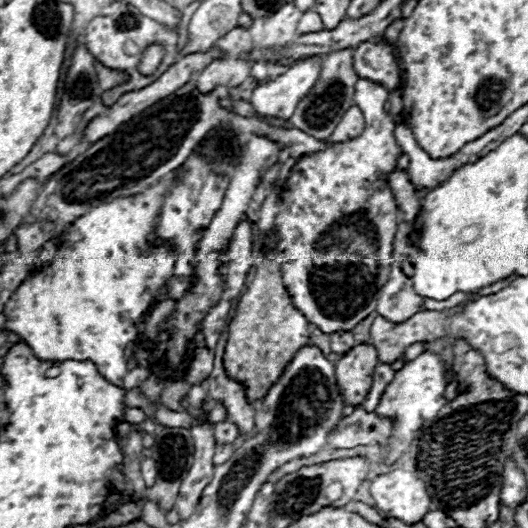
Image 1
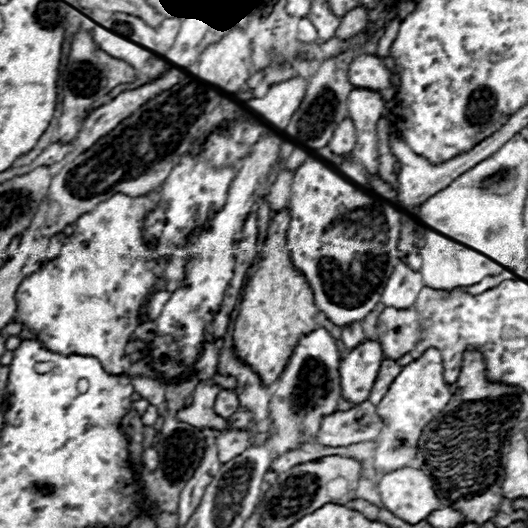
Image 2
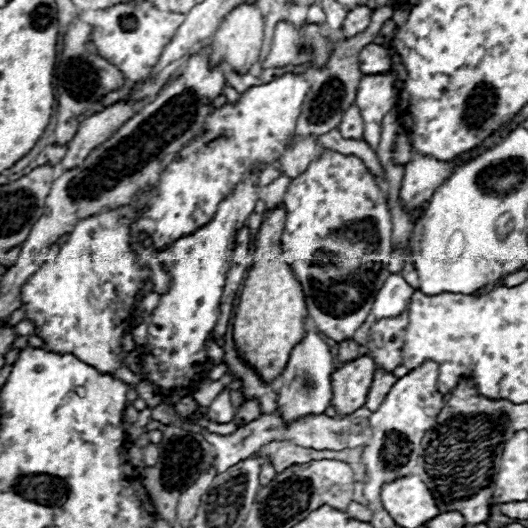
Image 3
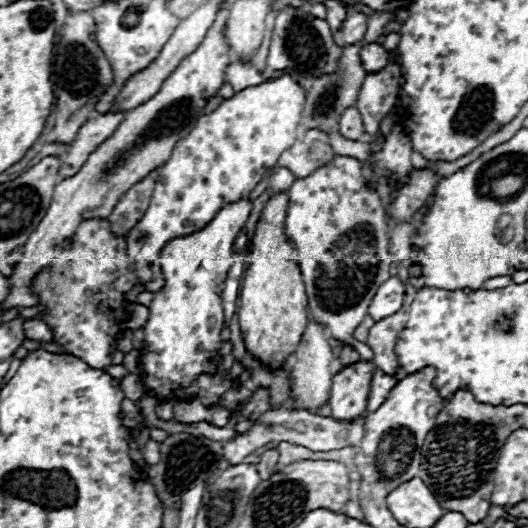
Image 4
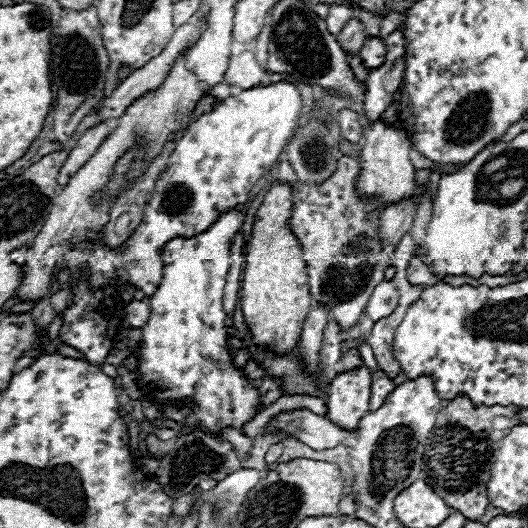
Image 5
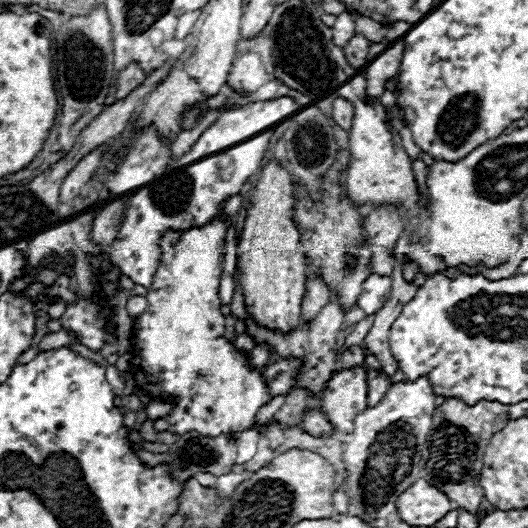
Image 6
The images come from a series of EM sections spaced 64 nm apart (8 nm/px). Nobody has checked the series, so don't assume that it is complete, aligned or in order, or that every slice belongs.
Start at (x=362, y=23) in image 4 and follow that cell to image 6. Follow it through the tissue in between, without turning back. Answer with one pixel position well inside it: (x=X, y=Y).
(x=356, y=53)

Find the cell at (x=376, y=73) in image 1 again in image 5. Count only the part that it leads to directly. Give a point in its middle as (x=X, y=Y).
(x=374, y=53)

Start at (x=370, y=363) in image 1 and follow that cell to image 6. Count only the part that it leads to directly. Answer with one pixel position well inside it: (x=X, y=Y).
(x=346, y=396)

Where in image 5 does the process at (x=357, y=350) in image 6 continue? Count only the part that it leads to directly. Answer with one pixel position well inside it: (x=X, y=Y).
(x=353, y=360)

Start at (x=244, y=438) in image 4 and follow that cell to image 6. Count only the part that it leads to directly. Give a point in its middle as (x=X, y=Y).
(x=317, y=424)

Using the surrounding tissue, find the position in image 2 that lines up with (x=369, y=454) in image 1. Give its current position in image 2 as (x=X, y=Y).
(x=372, y=449)

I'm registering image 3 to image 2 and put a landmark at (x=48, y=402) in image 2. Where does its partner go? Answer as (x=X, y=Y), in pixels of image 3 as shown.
(x=46, y=405)

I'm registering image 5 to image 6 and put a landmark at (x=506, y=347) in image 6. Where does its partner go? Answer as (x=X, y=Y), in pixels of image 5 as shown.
(x=509, y=352)

